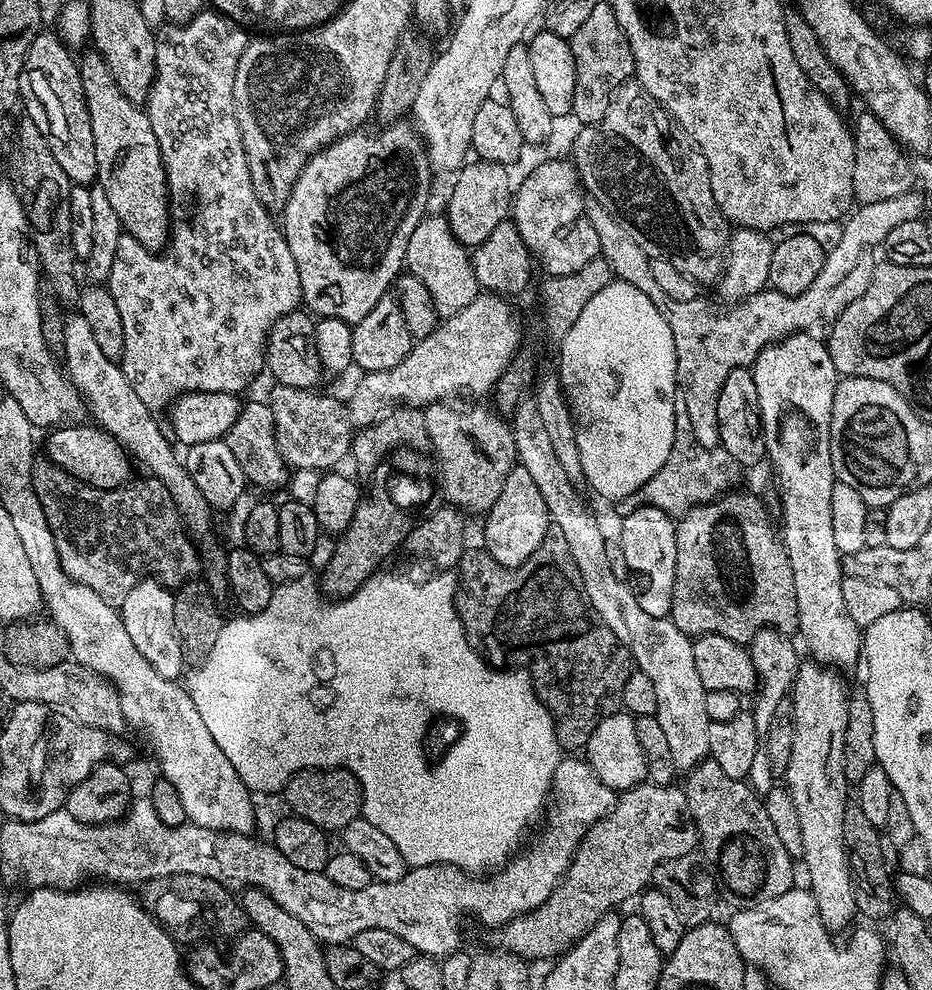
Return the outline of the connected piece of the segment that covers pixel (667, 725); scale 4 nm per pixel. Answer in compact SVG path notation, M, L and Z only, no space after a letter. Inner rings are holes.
M535 399L521 400L520 405L510 413L510 423L519 467L527 470L530 478L534 478L542 498L546 498L549 521L555 527L556 524L560 527L557 528L559 535L566 538L566 546L570 546L570 554L574 554L580 584L584 588L589 608L616 635L617 641L627 646L635 667L644 672L650 682L654 682L654 694L658 694L656 721L666 734L677 769L695 768L697 764L709 759L710 721L706 714L706 692L698 679L698 670L694 670L692 640L682 630L678 630L671 619L654 618L654 614L646 614L646 610L638 606L631 587L611 574L610 565L606 562L605 533L600 533L591 510L584 505L584 500L576 489L579 487L568 477L566 470L562 470L562 465L554 454L554 445L546 435L542 414L538 414Z

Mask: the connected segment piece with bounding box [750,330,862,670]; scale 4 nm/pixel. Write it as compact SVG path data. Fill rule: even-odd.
M811 331L791 332L786 338L776 340L768 344L758 354L758 358L750 366L754 386L758 389L758 410L760 411L760 425L764 431L764 450L767 463L772 463L772 468L776 471L776 484L780 487L780 524L782 529L782 543L788 557L790 558L790 570L794 570L794 598L798 598L798 636L804 639L804 644L808 647L808 652L813 661L825 666L831 666L837 670L845 670L852 663L859 661L862 656L862 629L856 625L854 618L850 618L850 613L846 611L846 602L842 602L842 582L844 581L844 566L838 546L834 546L834 526L830 523L830 490L838 483L832 465L832 455L830 454L830 418L832 417L832 407L834 406L834 394L838 383L838 373L834 366L834 358L830 358L830 350L823 339L811 336Z

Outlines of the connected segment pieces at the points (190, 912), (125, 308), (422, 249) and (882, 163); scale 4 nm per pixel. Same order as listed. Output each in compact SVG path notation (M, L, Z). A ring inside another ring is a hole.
M166 874L162 878L150 878L145 880L138 888L138 899L144 905L144 909L151 916L163 917L163 912L169 912L167 923L172 924L192 924L201 916L204 920L212 920L212 924L227 938L235 938L249 927L248 915L244 913L239 899L223 884L214 882L210 878L202 878L198 874Z
M215 10L199 12L193 20L185 24L163 23L154 32L156 45L156 76L152 80L152 89L148 92L146 111L150 118L150 126L154 126L154 138L158 138L160 154L164 159L164 173L168 179L168 214L170 217L170 239L161 252L151 252L142 242L124 234L114 250L114 264L110 266L110 274L106 287L118 306L118 314L122 317L122 342L124 352L119 358L122 374L126 374L126 382L134 386L138 398L146 402L146 406L154 413L163 413L179 396L186 392L234 392L243 393L243 388L259 374L260 368L266 364L266 333L278 318L290 315L301 307L302 297L298 282L298 266L294 266L294 254L290 254L290 246L286 242L281 225L274 221L273 213L268 212L262 202L258 202L258 194L254 194L254 182L250 178L250 166L246 162L246 150L242 146L242 130L238 130L238 118L234 106L234 74L238 70L238 58L242 58L242 50L248 44L249 33L239 24L220 15Z
M425 215L424 219L418 222L418 226L414 226L410 242L406 242L404 263L411 275L422 278L422 286L426 286L430 298L434 298L434 310L438 310L438 314L443 318L466 310L466 306L474 302L482 289L474 274L469 249L460 244L458 238L454 238L447 215L432 215Z
M864 110L861 111L862 114L857 118L856 124L854 120L854 131L852 133L852 141L854 142L854 200L857 205L869 204L870 202L886 202L886 198L898 198L898 194L909 191L914 184L914 164L910 159L908 161L909 153L905 151L902 147L902 144L895 136L892 135L892 132L889 131L887 127L875 116L873 112Z

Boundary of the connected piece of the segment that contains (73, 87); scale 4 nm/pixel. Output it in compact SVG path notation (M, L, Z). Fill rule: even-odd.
M44 30L34 38L22 66L19 103L22 108L24 104L25 110L28 111L25 112L27 119L32 120L34 126L38 126L42 138L46 138L46 142L50 146L50 154L54 154L58 166L62 166L62 170L66 170L66 178L70 178L73 185L76 186L91 185L96 180L94 133L90 131L90 114L86 110L86 98L82 94L80 65L77 57L55 31Z

